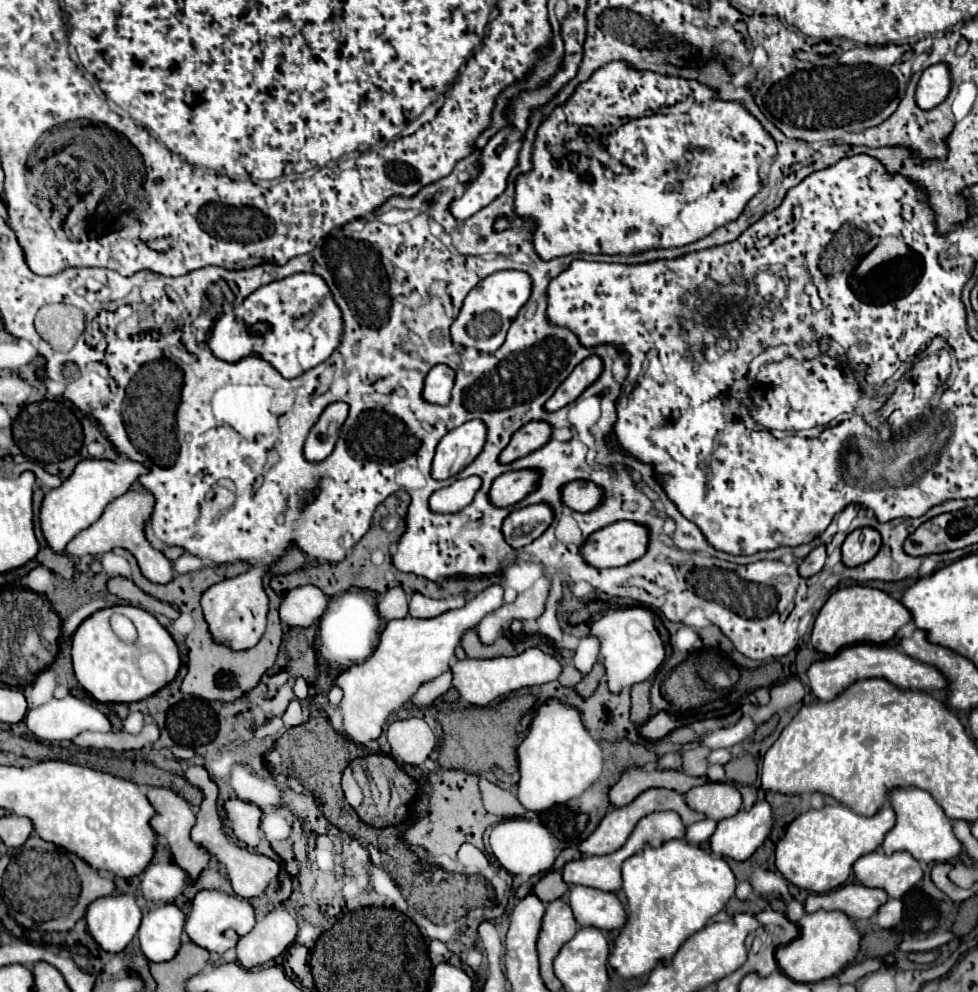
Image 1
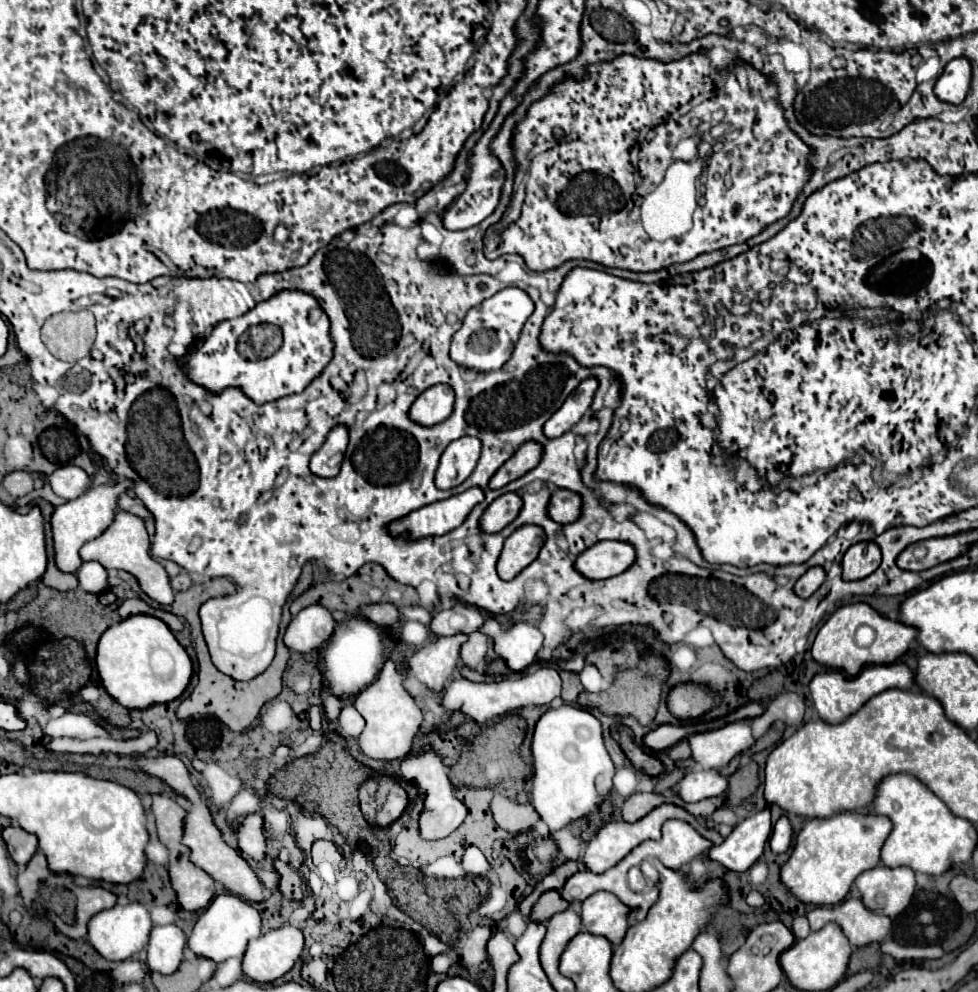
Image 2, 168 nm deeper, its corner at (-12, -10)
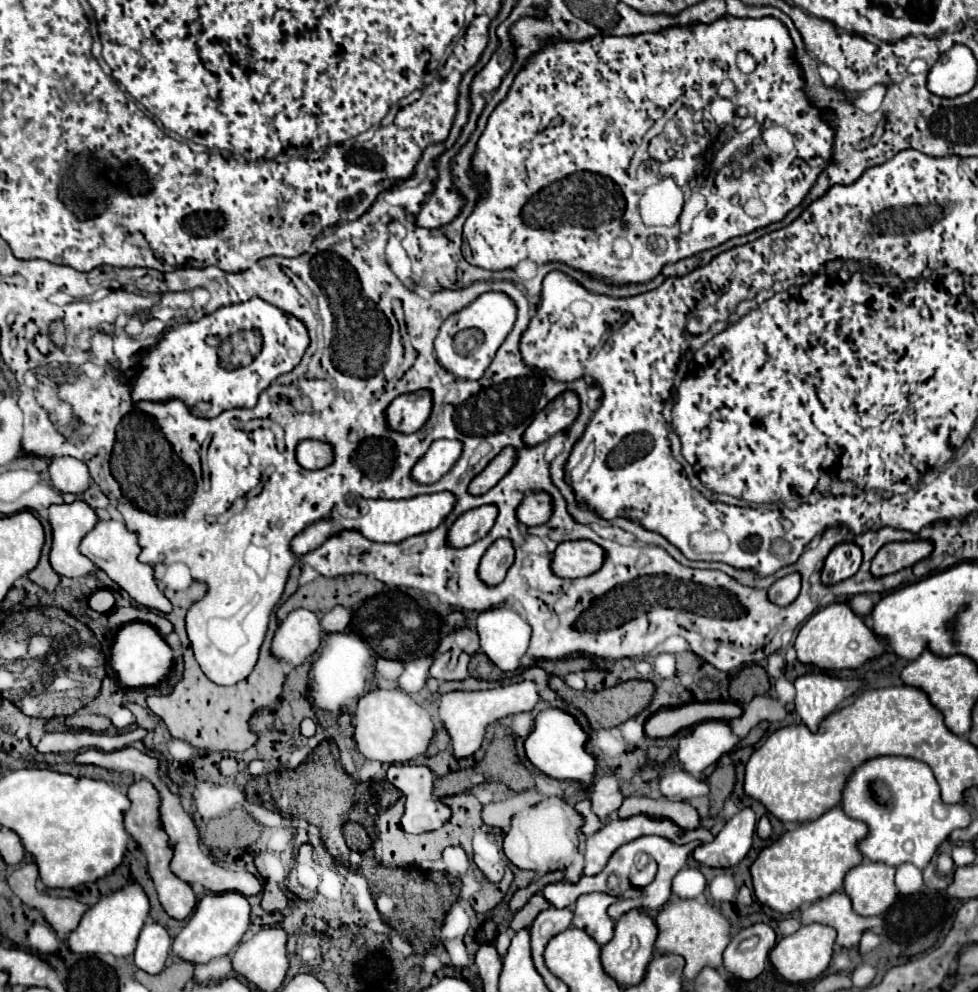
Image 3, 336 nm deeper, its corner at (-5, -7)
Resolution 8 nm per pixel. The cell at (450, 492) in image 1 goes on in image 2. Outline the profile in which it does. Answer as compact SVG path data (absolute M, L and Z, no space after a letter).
M469 488L447 500L439 500L439 502L419 508L417 512L411 512L409 516L393 522L389 526L389 532L393 536L407 532L411 540L425 538L425 536L441 536L461 526L463 520L475 508L475 504L483 502L483 496L485 494L481 488Z

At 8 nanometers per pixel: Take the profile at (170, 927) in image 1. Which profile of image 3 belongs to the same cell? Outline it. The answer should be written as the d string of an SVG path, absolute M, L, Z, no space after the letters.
M148 923L140 931L138 947L134 951L134 963L138 965L138 969L156 975L164 969L170 947L172 947L172 939L168 931L158 923Z

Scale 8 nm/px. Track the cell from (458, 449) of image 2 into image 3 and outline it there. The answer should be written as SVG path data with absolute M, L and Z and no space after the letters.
M438 439L430 445L430 449L424 453L424 457L420 457L420 461L416 461L410 477L422 485L436 483L452 469L452 465L458 461L460 453L462 453L460 441Z

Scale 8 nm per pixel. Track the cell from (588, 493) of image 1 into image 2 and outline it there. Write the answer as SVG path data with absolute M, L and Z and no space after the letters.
M555 490L549 502L549 516L559 524L575 522L583 512L583 500L577 492Z

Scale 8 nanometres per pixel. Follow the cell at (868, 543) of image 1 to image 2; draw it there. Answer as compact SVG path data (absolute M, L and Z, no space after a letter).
M875 542L853 544L843 558L843 580L861 580L881 564L881 548Z

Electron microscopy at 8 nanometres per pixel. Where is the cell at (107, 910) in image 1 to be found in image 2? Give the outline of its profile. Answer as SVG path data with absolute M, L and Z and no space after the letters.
M131 902L127 906L115 904L113 908L103 910L103 912L95 914L91 918L91 922L89 922L89 942L107 960L127 960L127 958L135 956L141 948L147 946L151 926L153 926L153 922L151 922L149 912L143 904L139 904L139 902Z

